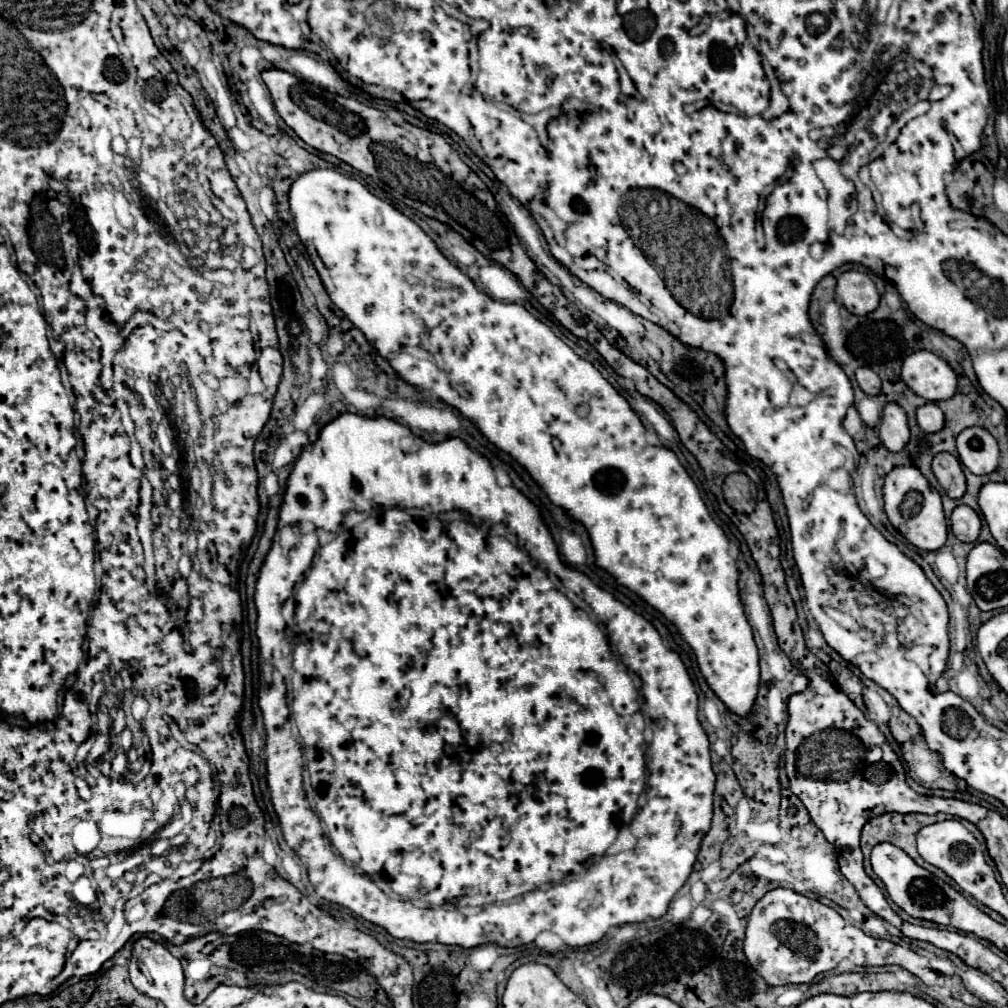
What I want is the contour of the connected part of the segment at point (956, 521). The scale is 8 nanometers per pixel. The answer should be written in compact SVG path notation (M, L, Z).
M958 505L952 511L950 523L952 523L952 533L956 535L956 539L960 539L964 543L974 543L982 529L978 513L968 505Z

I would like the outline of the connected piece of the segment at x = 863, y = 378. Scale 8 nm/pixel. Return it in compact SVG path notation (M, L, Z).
M870 367L856 369L856 381L866 395L878 395L880 393L880 387L882 387L880 377Z

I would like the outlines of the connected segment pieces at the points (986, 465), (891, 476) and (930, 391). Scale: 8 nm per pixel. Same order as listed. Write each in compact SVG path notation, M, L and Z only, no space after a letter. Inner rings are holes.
M968 427L956 437L960 461L974 473L986 475L998 467L1000 449L996 439L984 427Z
M894 467L884 479L884 509L890 523L918 549L936 551L946 543L948 527L940 493L916 467Z
M916 351L902 365L902 379L928 401L950 399L956 393L958 377L952 367L932 351Z

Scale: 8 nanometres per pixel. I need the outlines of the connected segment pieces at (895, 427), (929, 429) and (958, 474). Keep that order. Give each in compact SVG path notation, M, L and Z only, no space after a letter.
M888 403L884 407L882 423L880 423L880 439L886 449L902 451L910 439L910 427L906 411L898 403Z
M926 403L918 409L916 413L918 417L918 425L922 431L926 433L936 433L944 427L944 413L934 405L934 403Z
M938 453L932 461L932 471L950 499L960 499L966 491L966 477L960 461L950 453Z

